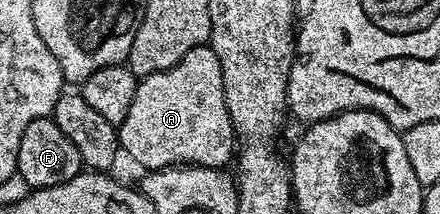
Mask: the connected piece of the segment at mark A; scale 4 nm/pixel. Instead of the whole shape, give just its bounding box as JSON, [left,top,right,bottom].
[117,46,237,170]

